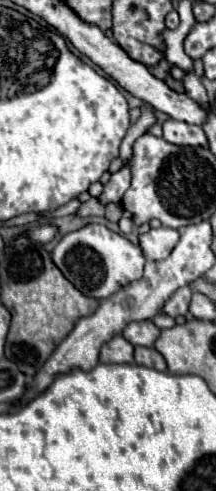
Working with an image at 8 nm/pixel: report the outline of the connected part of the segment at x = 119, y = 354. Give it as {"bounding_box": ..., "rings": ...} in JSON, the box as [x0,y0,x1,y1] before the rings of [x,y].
{"bounding_box":[99,334,133,362],"rings":[[[119,334],[103,344],[99,362],[133,362],[133,346]]]}

